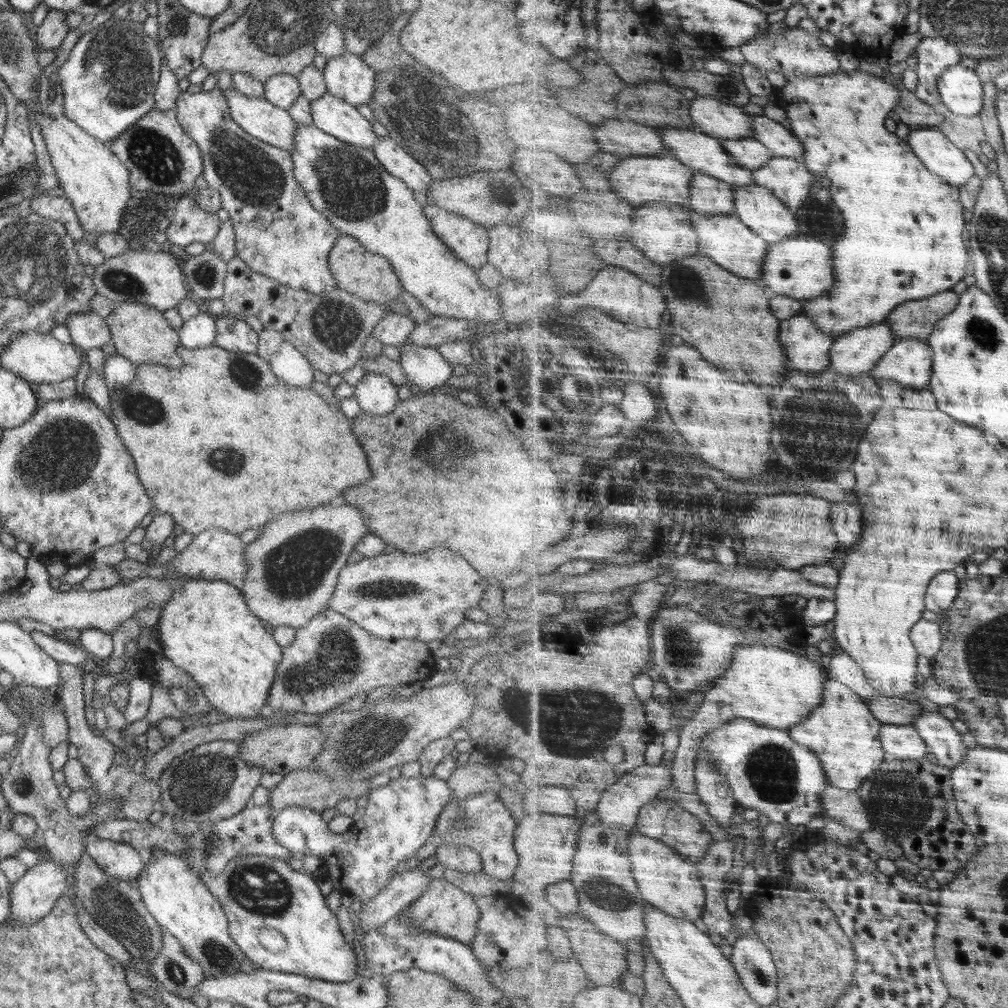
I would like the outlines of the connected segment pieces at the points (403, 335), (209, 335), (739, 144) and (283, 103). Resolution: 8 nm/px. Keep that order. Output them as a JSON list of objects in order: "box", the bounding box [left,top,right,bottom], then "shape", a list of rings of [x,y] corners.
[{"box":[372,312,415,347],"shape":[[[390,312],[376,324],[372,336],[378,338],[383,345],[401,347],[415,325],[415,322],[408,316]]]},{"box":[178,310,216,348],"shape":[[[205,310],[184,321],[178,330],[180,345],[184,348],[206,348],[214,346],[216,336],[216,317]]]},{"box":[723,137,775,168],"shape":[[[754,137],[740,140],[724,139],[723,142],[732,153],[734,161],[746,168],[762,168],[775,157],[771,148]]]},{"box":[264,74,301,110],"shape":[[[276,74],[264,82],[264,98],[278,108],[288,110],[298,100],[301,92],[297,77],[291,74]]]}]

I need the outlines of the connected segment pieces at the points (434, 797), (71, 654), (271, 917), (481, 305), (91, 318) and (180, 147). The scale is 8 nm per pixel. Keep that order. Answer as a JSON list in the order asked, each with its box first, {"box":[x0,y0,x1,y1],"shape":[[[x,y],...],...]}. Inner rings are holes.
[{"box":[272,776,452,905],"shape":[[[400,776],[385,786],[371,789],[366,812],[348,831],[332,833],[321,813],[308,807],[291,806],[276,812],[272,820],[272,835],[280,845],[294,853],[320,857],[323,863],[319,879],[327,881],[343,894],[360,898],[366,905],[380,890],[384,890],[396,875],[400,862],[412,859],[434,836],[434,824],[444,806],[452,800],[445,780],[428,776],[408,778]]]},{"box":[30,630,89,668],"shape":[[[32,630],[30,634],[32,641],[48,656],[52,656],[55,661],[83,668],[83,664],[85,664],[89,655],[82,647],[77,648],[72,643],[68,644],[62,642],[62,640],[56,640],[53,635],[44,634],[43,632],[38,632],[38,630]]]},{"box":[200,855,360,983],"shape":[[[260,855],[239,857],[228,863],[222,873],[216,875],[203,873],[200,879],[219,900],[228,919],[230,936],[254,967],[298,974],[328,983],[348,983],[357,978],[360,962],[358,962],[354,949],[346,942],[338,925],[337,914],[332,912],[326,904],[326,897],[322,895],[320,885],[302,870],[298,872],[293,870],[288,861]],[[262,928],[274,928],[280,934],[284,934],[286,947],[276,953],[264,948],[258,938]]]},{"box":[290,124,502,327],"shape":[[[296,124],[296,136],[294,136],[294,148],[292,148],[292,152],[290,152],[290,157],[292,157],[292,161],[295,167],[295,177],[300,181],[300,185],[304,187],[304,191],[306,191],[306,196],[310,201],[312,201],[312,207],[314,207],[318,212],[322,213],[328,220],[338,229],[341,234],[353,236],[356,240],[359,240],[364,247],[366,247],[370,252],[375,252],[377,255],[384,256],[385,259],[390,261],[392,268],[396,275],[398,275],[398,279],[401,280],[402,286],[405,288],[408,294],[412,294],[424,308],[429,313],[438,316],[446,316],[448,318],[464,318],[464,320],[480,320],[480,322],[484,322],[485,326],[490,327],[501,327],[502,318],[502,303],[500,303],[500,297],[498,297],[498,291],[496,288],[490,289],[484,286],[479,280],[477,275],[477,269],[471,267],[466,263],[466,261],[462,261],[462,259],[458,258],[458,256],[454,255],[452,250],[448,248],[444,244],[443,240],[440,240],[439,236],[436,236],[436,233],[433,232],[433,228],[430,225],[428,218],[424,214],[424,205],[419,203],[415,199],[415,192],[408,188],[399,178],[396,176],[392,176],[389,174],[381,165],[380,162],[375,157],[373,150],[368,150],[368,148],[360,148],[356,146],[352,146],[350,144],[346,144],[341,140],[338,140],[335,136],[330,136],[326,132],[322,132],[320,128],[316,128],[314,124],[312,126],[308,126],[308,124]]]},{"box":[67,311,112,351],"shape":[[[92,311],[70,315],[67,327],[73,342],[84,351],[92,348],[101,349],[112,342],[106,321]]]},{"box":[112,108,204,197],"shape":[[[176,108],[167,112],[152,109],[136,120],[124,134],[112,140],[112,152],[130,175],[130,186],[136,190],[181,197],[196,190],[196,178],[204,173],[204,160],[198,143],[184,133]]]}]

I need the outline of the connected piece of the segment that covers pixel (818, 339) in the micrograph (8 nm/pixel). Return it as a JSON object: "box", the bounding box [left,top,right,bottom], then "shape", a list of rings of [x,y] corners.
{"box":[780,314,838,374],"shape":[[[806,314],[782,320],[780,340],[787,348],[791,368],[818,374],[832,365],[832,348],[838,338],[824,331]]]}

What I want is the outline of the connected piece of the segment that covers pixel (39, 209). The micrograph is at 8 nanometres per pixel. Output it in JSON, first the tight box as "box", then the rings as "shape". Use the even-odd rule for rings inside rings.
{"box":[31,194,85,242],"shape":[[[50,194],[36,196],[36,198],[31,199],[31,209],[40,216],[60,221],[75,242],[85,240],[85,230],[82,228],[72,203],[65,196]]]}

